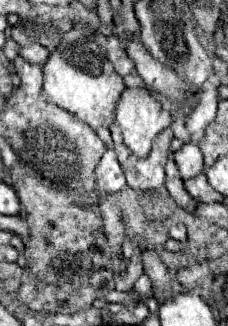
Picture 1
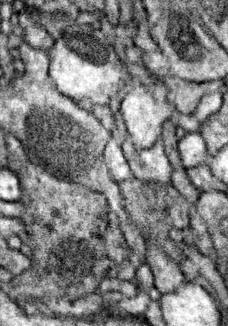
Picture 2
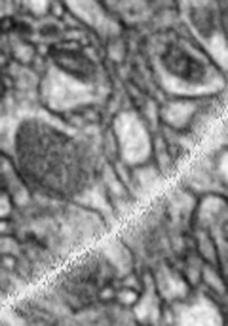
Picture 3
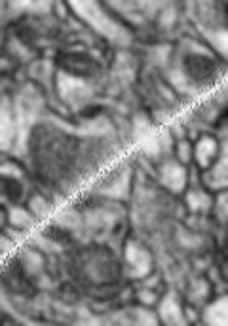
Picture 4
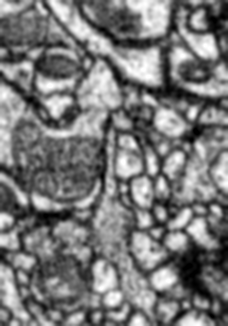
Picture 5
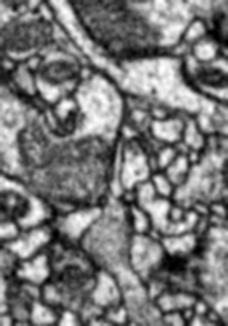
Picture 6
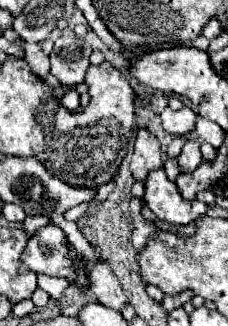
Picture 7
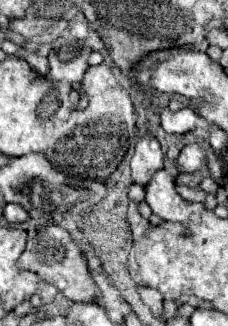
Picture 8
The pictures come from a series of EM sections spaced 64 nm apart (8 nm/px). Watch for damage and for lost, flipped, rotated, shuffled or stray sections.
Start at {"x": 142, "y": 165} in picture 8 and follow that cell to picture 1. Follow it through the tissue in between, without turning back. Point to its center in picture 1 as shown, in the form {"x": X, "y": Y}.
{"x": 141, "y": 117}

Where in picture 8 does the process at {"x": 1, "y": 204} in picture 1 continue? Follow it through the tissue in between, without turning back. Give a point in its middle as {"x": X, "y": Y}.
{"x": 15, "y": 214}

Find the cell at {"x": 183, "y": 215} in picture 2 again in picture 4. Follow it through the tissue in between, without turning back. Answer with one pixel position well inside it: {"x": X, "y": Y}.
{"x": 196, "y": 199}

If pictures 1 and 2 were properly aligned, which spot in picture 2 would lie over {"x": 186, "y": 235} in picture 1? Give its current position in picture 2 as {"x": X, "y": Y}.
{"x": 189, "y": 225}

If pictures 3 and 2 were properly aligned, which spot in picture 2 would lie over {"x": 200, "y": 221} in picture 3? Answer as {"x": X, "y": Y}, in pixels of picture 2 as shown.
{"x": 199, "y": 216}

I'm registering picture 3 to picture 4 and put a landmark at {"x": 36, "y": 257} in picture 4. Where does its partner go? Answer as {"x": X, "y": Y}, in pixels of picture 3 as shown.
{"x": 9, "y": 262}

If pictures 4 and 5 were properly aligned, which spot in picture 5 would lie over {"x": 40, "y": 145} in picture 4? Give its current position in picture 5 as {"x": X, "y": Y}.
{"x": 19, "y": 148}

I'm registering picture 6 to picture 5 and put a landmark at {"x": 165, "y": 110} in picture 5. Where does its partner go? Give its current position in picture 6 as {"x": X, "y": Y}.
{"x": 168, "y": 115}

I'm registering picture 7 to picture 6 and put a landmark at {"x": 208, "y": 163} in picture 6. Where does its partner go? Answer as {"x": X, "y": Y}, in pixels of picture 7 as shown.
{"x": 218, "y": 154}

